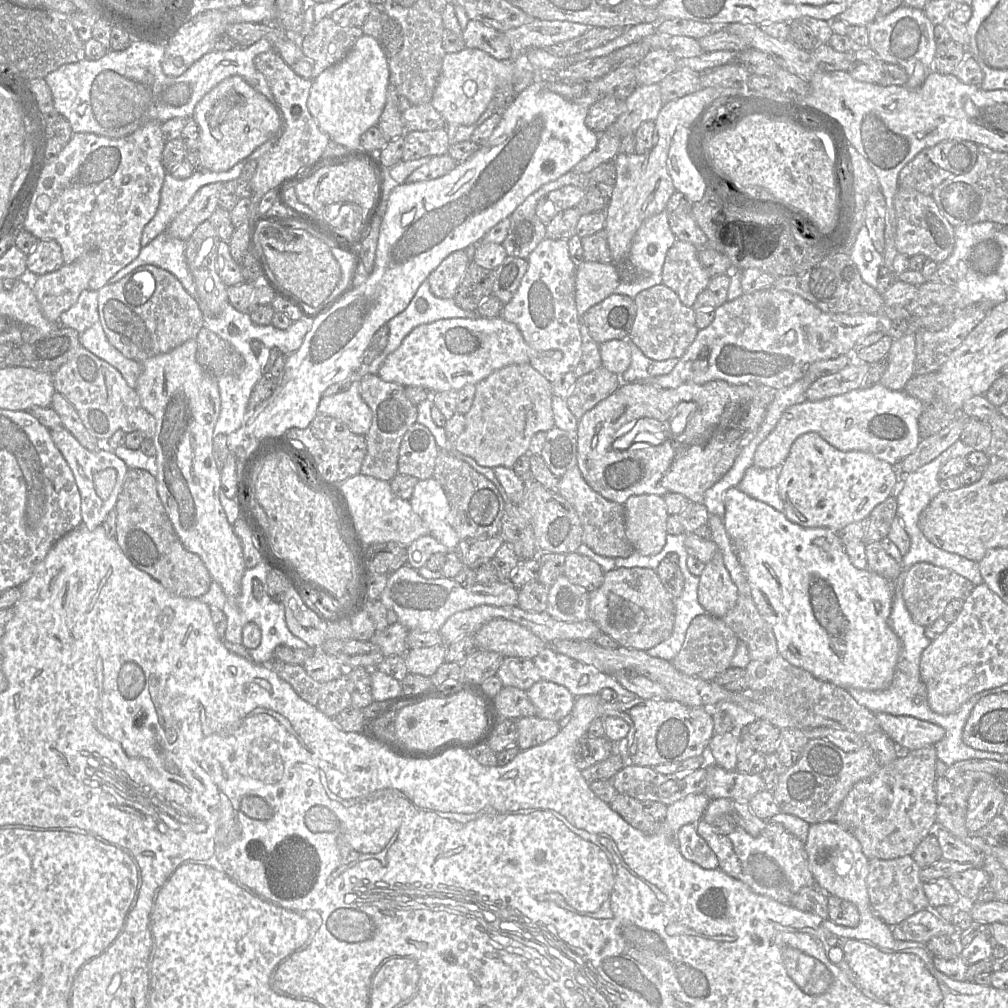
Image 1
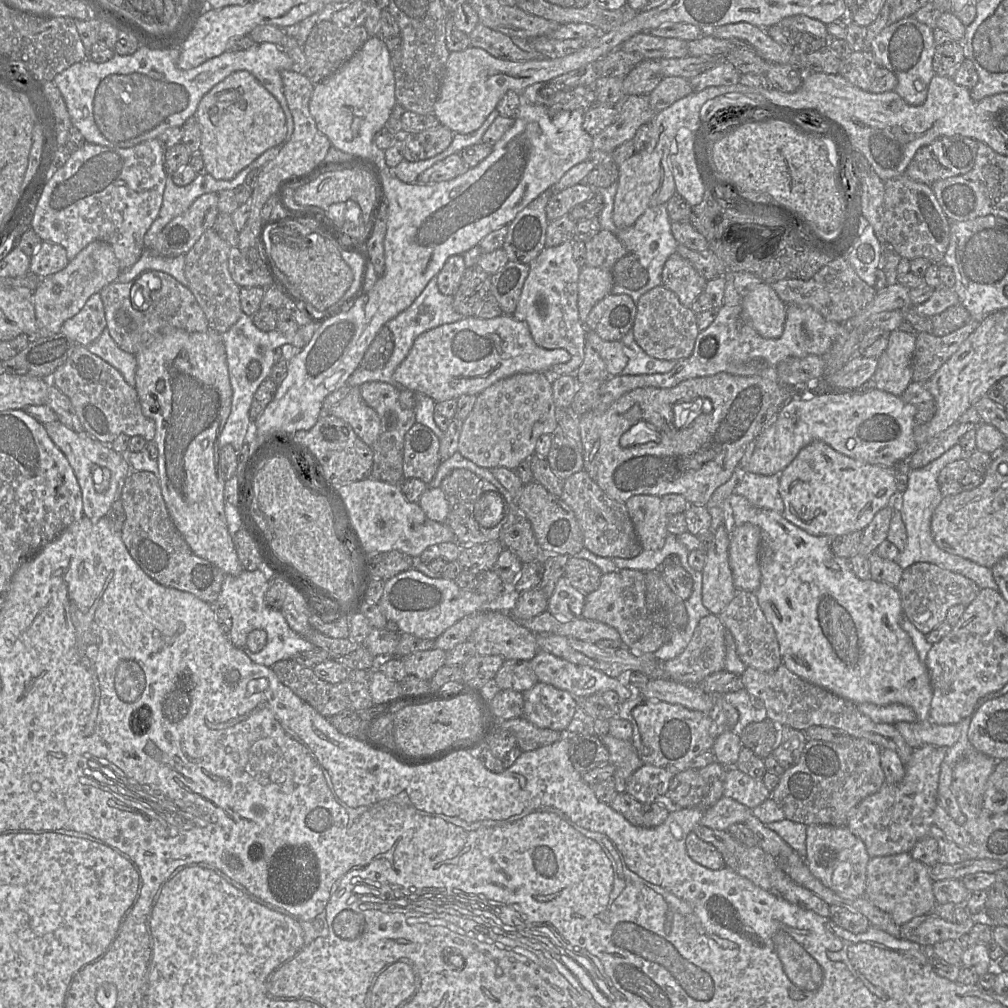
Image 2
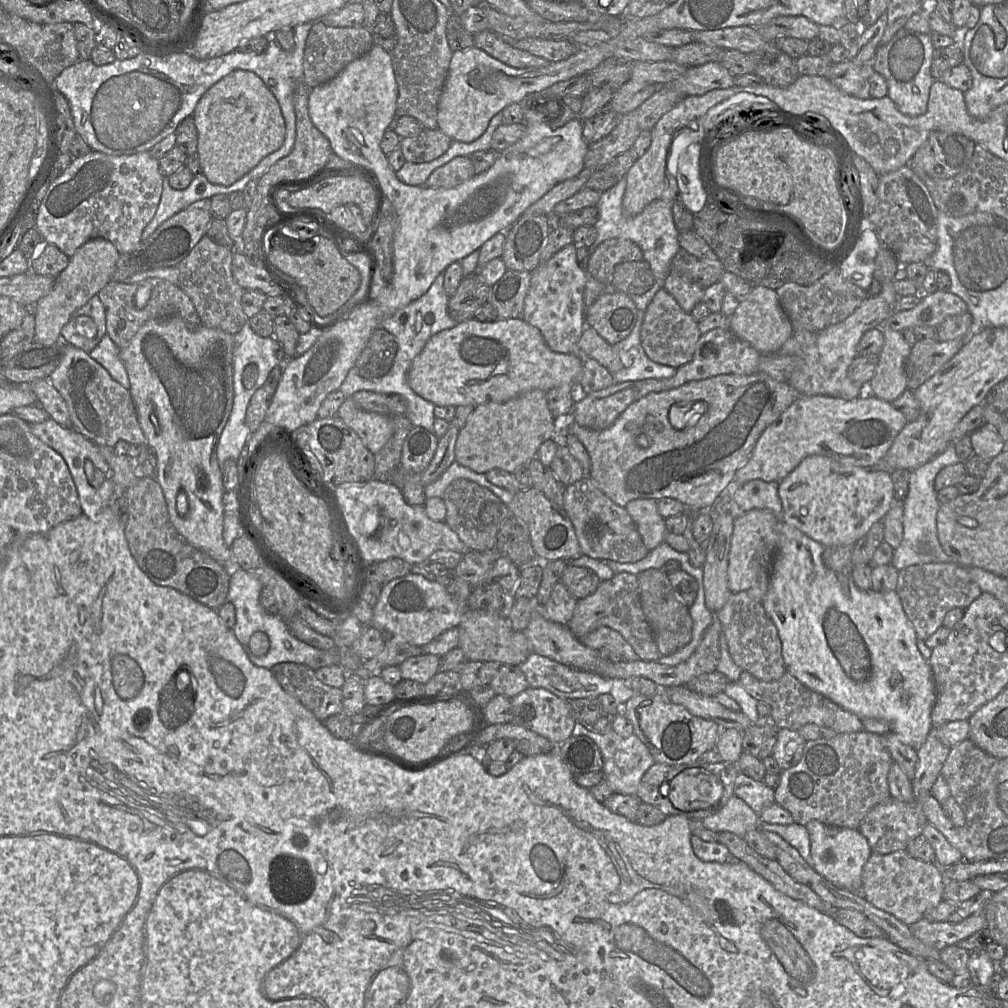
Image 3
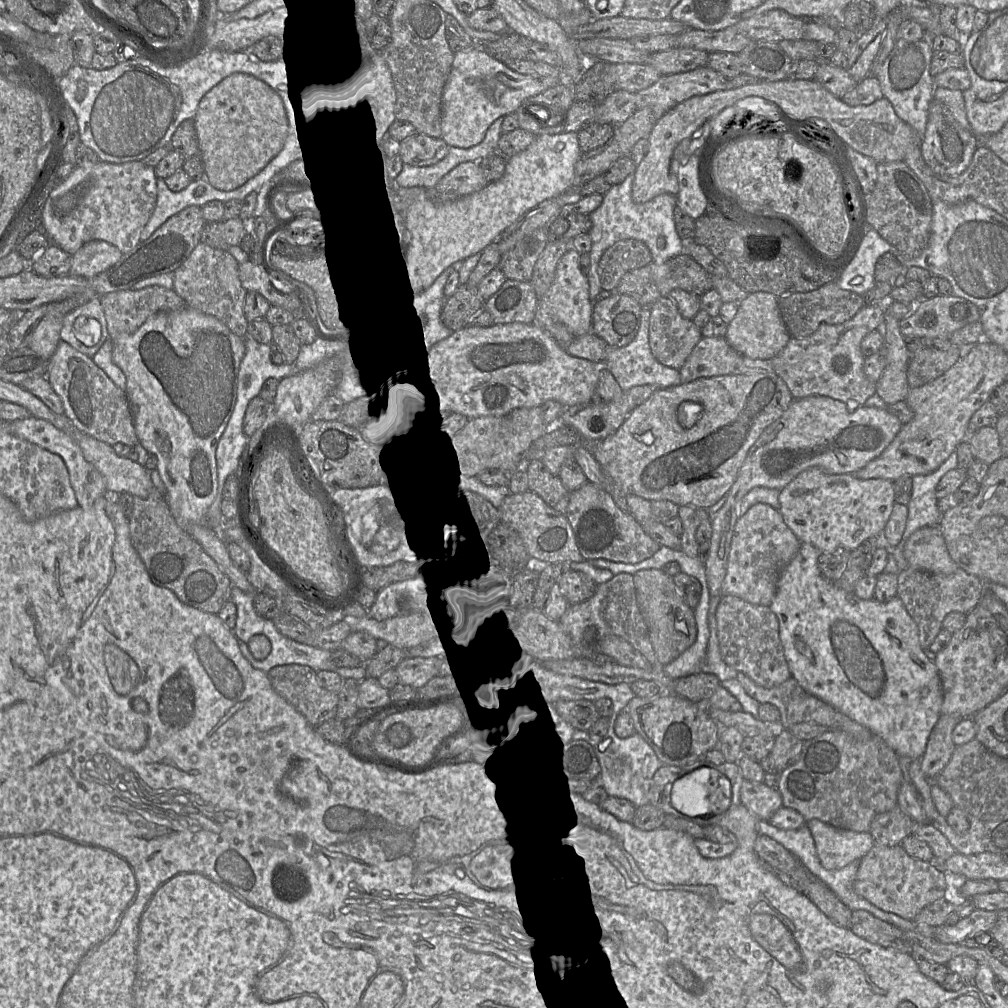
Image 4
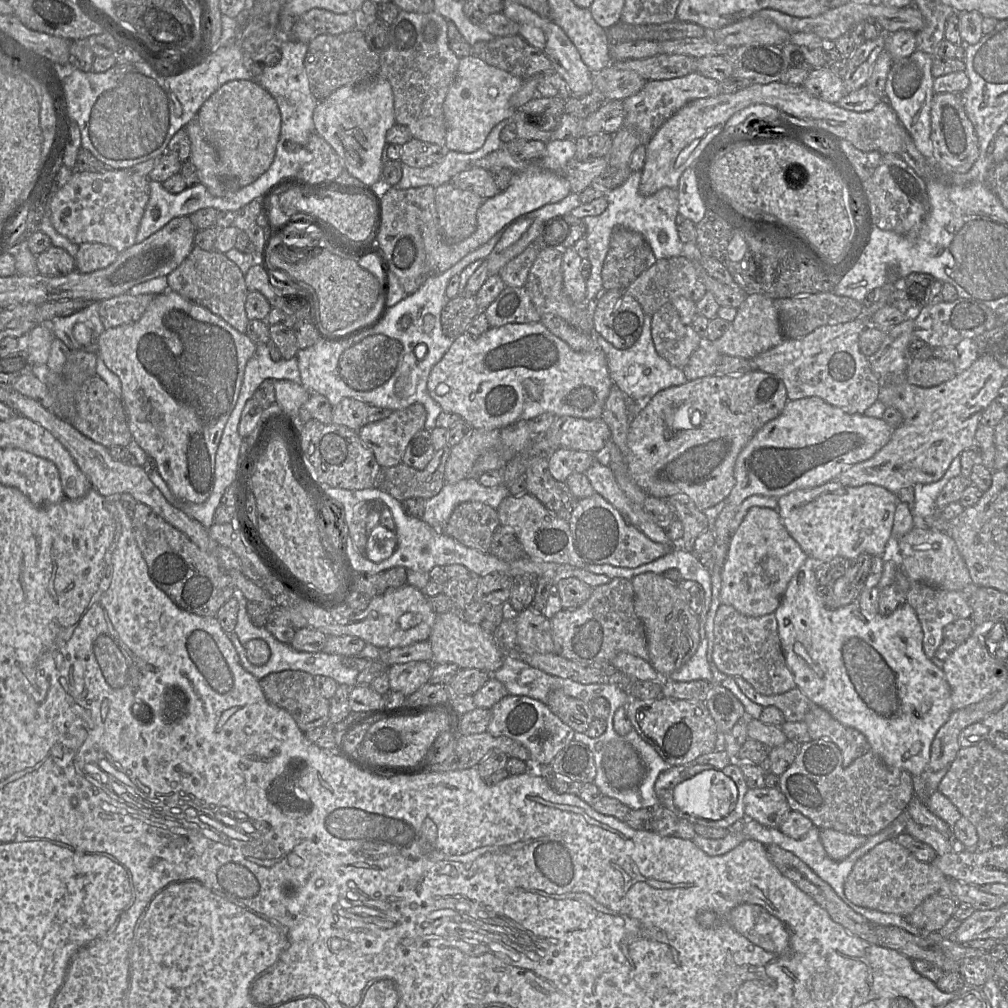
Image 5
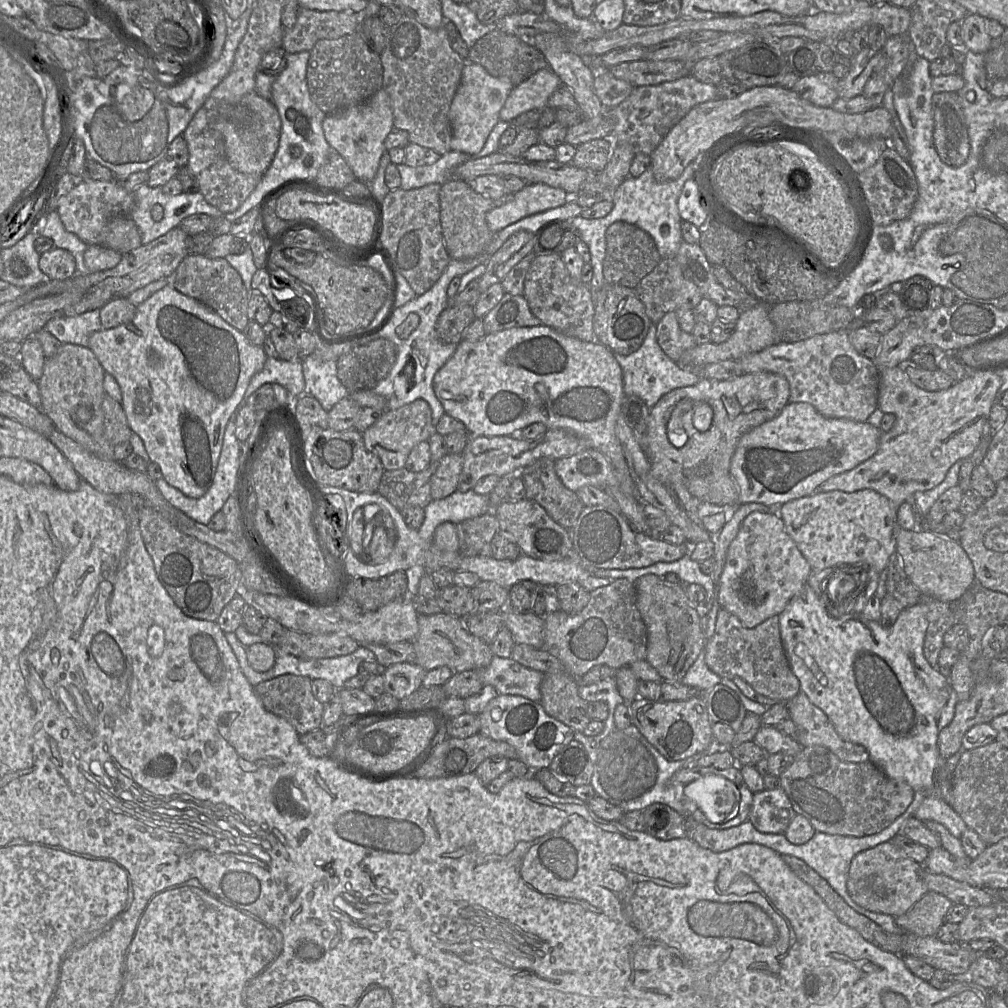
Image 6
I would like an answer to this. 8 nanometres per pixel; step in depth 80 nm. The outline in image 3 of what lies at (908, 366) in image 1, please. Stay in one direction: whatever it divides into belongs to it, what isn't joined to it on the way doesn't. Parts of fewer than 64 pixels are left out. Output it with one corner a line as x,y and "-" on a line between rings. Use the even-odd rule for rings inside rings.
883,326
884,346
878,355
875,374
870,380
873,396
887,402
899,398
907,388
906,361
911,353
902,332

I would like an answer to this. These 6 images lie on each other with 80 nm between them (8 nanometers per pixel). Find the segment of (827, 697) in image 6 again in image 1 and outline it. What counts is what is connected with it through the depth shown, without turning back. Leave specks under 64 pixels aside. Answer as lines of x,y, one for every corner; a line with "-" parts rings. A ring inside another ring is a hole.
738,487
724,493
723,522
742,567
749,595
770,625
779,654
790,664
836,686
879,691
893,680
901,642
888,625
893,602
893,583
870,569
854,567
837,531
807,528
791,522
784,513
755,500

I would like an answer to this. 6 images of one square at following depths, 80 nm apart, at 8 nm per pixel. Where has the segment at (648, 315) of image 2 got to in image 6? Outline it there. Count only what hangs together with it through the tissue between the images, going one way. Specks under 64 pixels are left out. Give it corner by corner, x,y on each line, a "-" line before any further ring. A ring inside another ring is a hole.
676,312
666,313
656,324
656,337
661,349
674,362
698,345
693,334
680,328

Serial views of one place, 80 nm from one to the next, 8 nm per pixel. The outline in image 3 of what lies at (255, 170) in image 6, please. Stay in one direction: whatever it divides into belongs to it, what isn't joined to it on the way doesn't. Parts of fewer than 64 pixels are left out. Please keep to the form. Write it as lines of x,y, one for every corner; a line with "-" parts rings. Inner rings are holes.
235,70
211,86
197,103
193,118
198,131
200,171
213,184
232,185
264,157
279,149
285,139
285,121
278,101
261,78
247,70

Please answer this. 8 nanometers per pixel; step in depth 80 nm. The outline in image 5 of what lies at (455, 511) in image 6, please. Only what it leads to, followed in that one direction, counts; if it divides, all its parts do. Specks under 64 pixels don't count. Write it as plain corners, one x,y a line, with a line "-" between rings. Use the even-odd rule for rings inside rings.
465,478
454,484
445,483
437,495
426,500
422,519
434,528
444,528
459,504
478,501
497,509
508,495
509,488
505,485
486,487
475,478

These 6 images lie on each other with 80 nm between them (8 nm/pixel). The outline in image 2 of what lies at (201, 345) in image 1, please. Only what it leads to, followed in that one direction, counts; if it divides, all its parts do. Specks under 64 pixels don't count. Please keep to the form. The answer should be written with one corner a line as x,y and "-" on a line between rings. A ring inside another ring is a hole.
242,313
241,317
236,322
236,324
234,324
228,331
222,334
222,339
225,345
226,355
227,355
229,380
232,388
232,401
231,401
231,412
218,439
219,448
230,444
235,449
238,456
238,452
241,450
245,442
246,435
249,431
249,426
252,426
252,422
249,416
249,410
250,410
254,393
256,392
259,385
266,378
269,377
271,369
275,364
274,350
278,347
282,347
284,344
292,344
296,348
302,349
305,346
303,338
300,337
300,330
302,327
303,326
298,328
294,336
286,336
283,333
279,332
277,329
273,331
265,332
259,330
253,324
251,316

